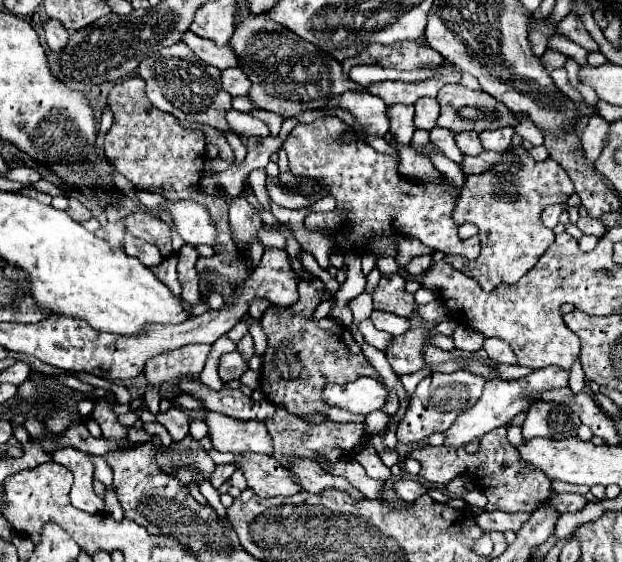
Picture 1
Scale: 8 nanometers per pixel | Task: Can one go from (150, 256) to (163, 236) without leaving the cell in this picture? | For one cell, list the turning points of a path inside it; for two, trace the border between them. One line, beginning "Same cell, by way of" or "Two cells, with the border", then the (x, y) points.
Two cells, with the border (125, 231), (129, 231), (133, 236), (136, 236), (137, 238), (144, 240), (145, 242), (156, 244), (164, 258)

